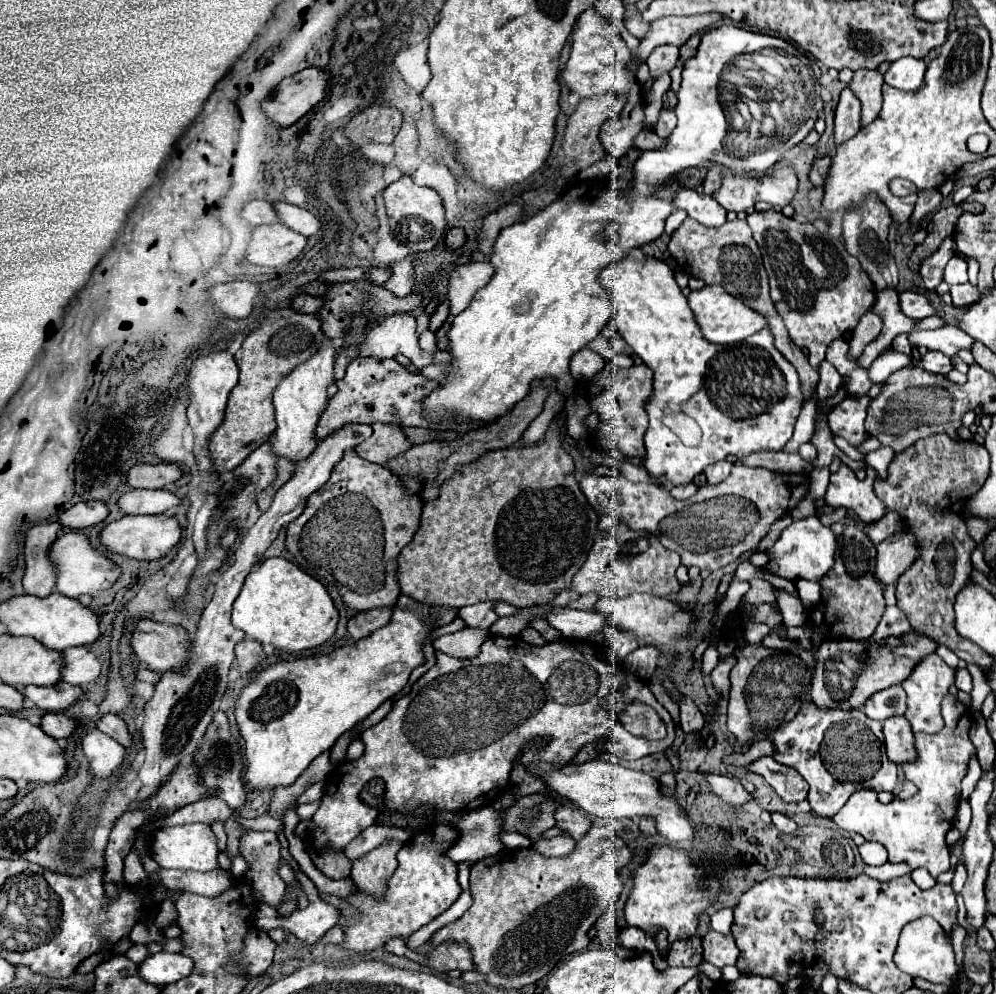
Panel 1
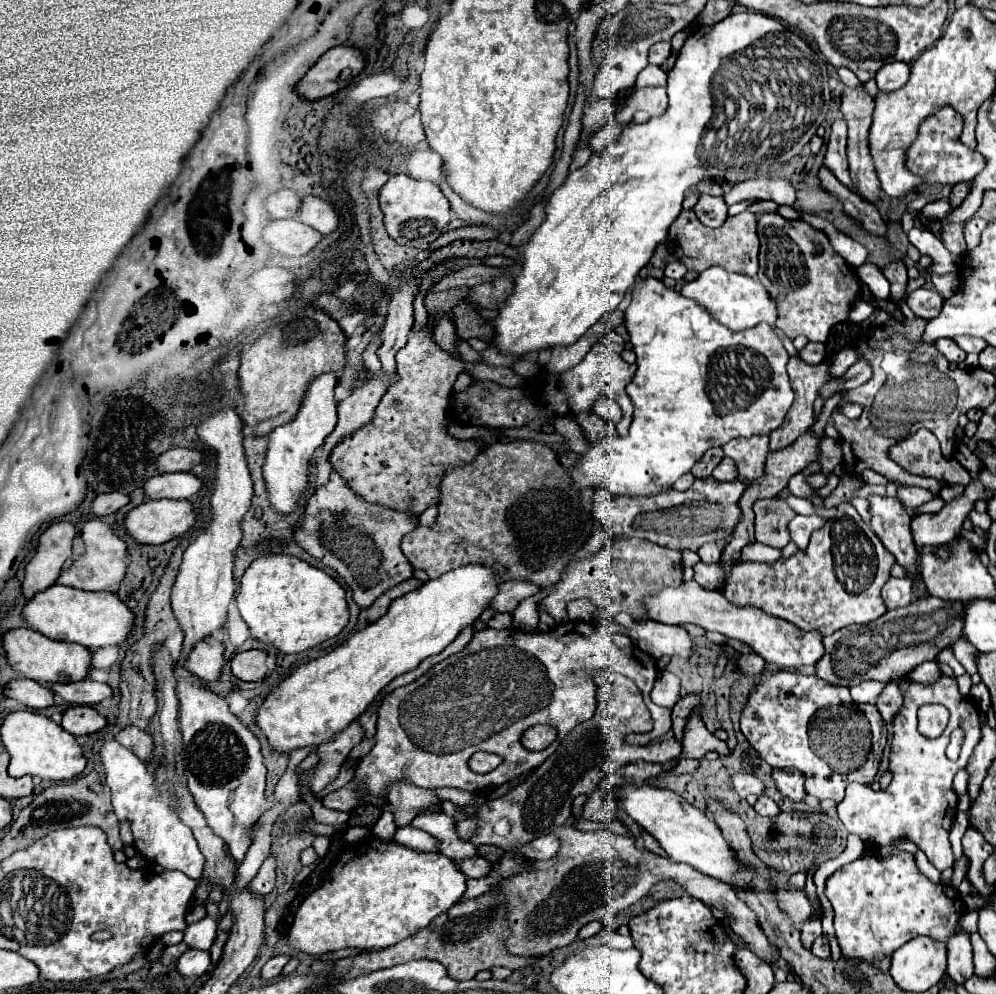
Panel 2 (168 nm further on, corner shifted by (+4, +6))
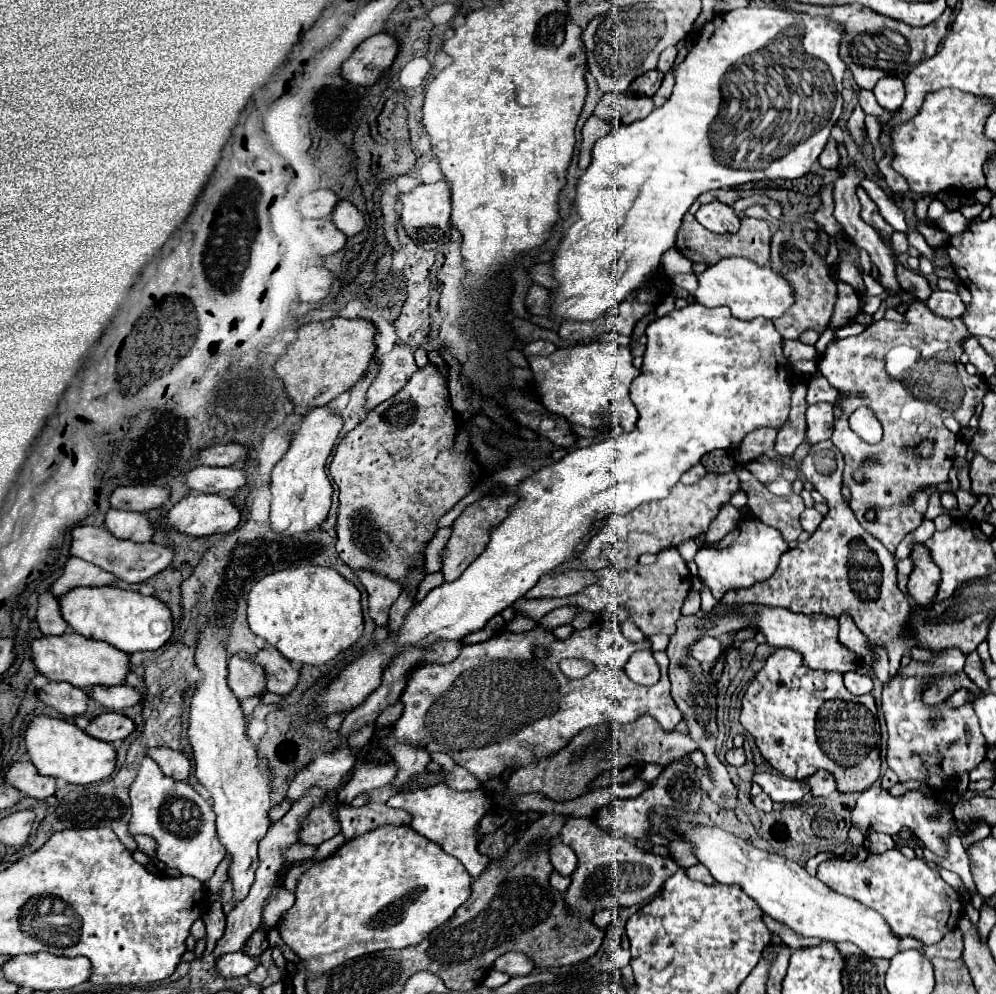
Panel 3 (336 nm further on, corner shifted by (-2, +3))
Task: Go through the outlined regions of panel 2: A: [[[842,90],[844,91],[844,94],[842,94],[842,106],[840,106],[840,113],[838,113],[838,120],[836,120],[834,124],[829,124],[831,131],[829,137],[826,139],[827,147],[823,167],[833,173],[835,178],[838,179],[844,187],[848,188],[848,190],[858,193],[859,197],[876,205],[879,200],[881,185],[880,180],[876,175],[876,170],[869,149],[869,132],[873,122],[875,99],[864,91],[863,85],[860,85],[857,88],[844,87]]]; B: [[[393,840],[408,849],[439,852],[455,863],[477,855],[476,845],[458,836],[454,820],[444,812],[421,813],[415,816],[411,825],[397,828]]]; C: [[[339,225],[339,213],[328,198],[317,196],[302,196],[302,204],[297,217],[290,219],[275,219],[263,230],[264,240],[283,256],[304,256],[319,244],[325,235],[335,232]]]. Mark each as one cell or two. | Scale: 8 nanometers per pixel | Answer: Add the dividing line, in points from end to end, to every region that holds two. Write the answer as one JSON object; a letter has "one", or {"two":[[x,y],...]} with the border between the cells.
{"A":{"two":[[839,116],[846,125],[846,161],[850,182],[856,191]]},"B":{"two":[[410,825],[429,833],[437,842],[436,847],[439,851]]},"C":{"two":[[296,218],[311,225],[324,235]]}}

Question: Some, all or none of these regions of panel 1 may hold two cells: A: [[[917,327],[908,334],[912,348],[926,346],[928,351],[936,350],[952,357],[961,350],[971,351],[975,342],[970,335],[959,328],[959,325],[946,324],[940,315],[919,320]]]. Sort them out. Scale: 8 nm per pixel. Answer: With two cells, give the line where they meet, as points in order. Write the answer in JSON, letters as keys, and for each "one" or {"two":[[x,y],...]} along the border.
{"A":{"two":[[946,324],[937,328],[918,328]]}}

